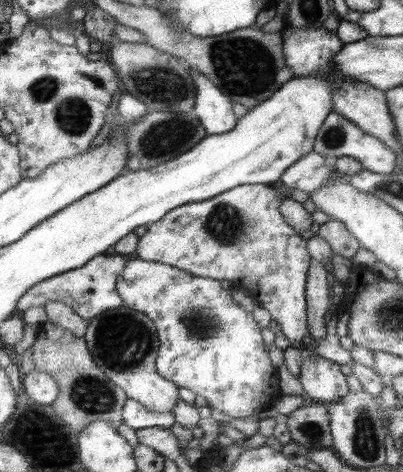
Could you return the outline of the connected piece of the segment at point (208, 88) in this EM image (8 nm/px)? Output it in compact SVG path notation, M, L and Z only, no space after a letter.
M190 72L196 84L196 106L194 114L198 114L202 126L206 126L208 136L230 134L238 120L232 114L232 100L218 88L210 78L200 72Z

